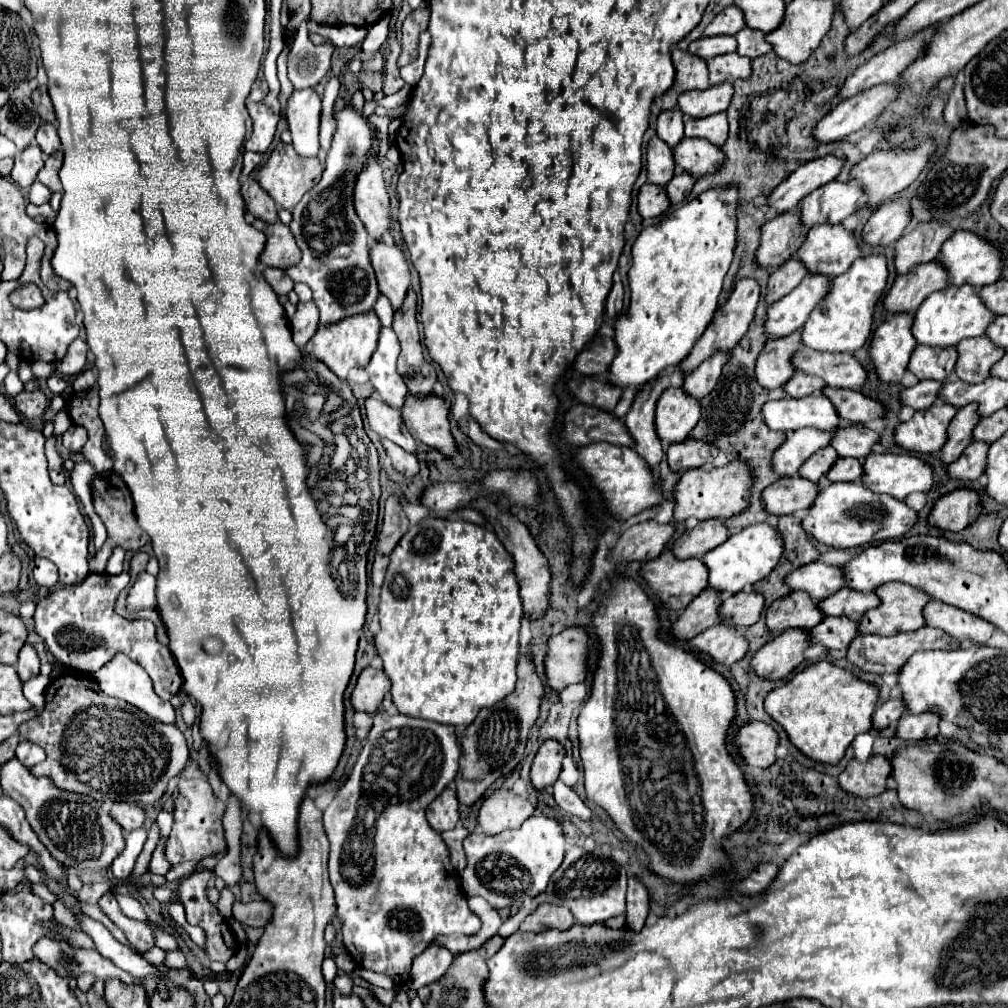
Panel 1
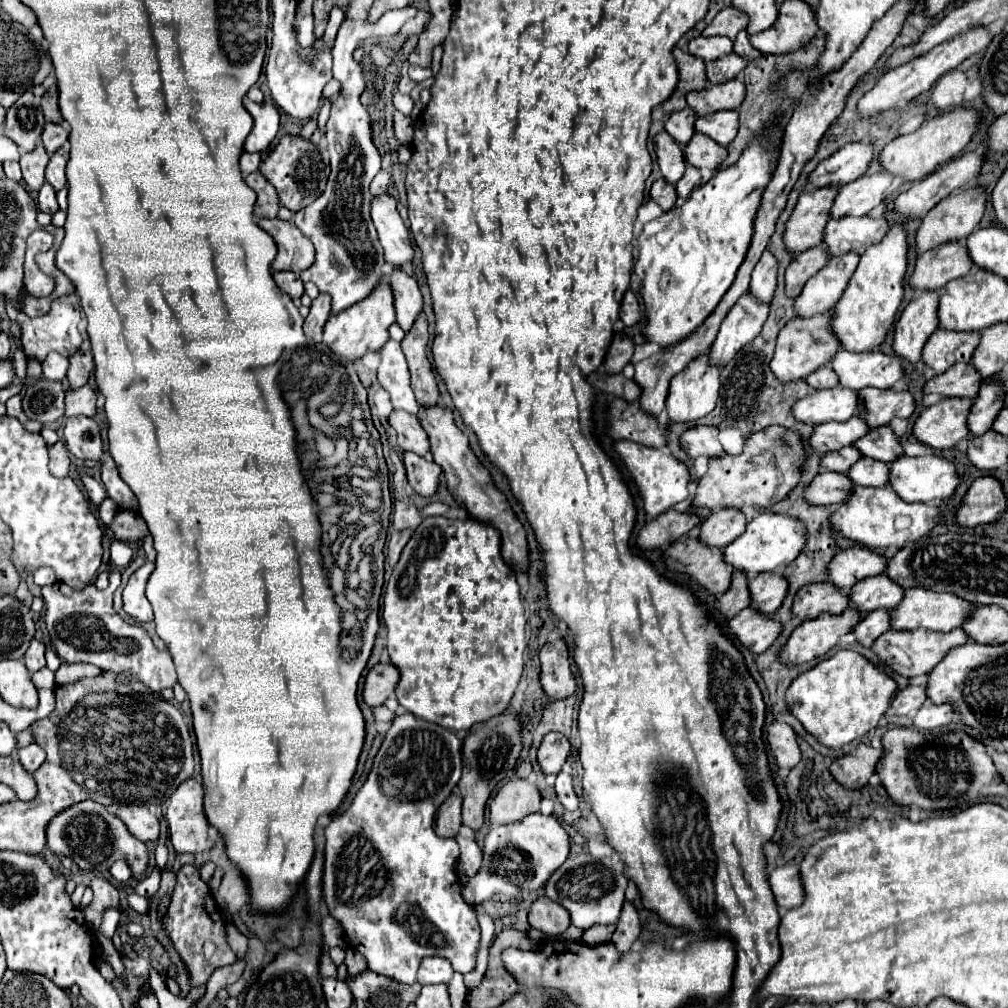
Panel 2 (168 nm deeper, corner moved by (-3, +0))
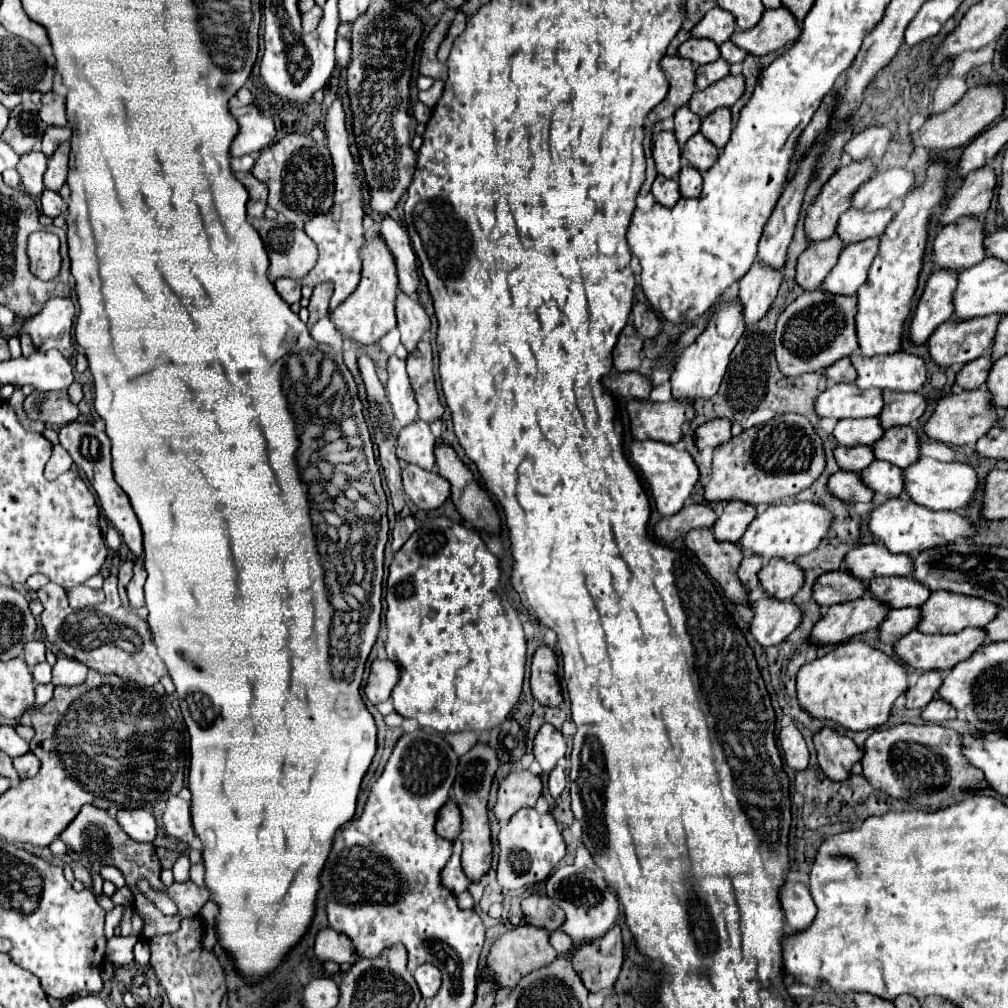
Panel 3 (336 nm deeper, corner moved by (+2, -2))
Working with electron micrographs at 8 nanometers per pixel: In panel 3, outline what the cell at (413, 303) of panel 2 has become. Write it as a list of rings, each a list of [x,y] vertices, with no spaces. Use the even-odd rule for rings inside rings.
[[[399,291],[397,295],[395,309],[397,309],[397,329],[401,331],[401,343],[411,353],[415,351],[419,339],[429,329],[429,323],[431,323],[429,315],[425,313],[425,309],[419,305],[417,299],[411,299],[403,291]]]

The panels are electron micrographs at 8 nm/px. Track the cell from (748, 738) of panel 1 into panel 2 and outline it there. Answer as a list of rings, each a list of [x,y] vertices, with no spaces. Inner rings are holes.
[[[776,721],[766,729],[766,733],[768,733],[770,751],[772,751],[778,767],[788,767],[790,769],[790,767],[800,763],[802,753],[800,753],[798,741],[796,741],[796,733],[790,725]]]

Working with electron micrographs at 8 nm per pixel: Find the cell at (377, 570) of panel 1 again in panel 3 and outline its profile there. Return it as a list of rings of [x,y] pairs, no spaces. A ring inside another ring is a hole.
[[[409,515],[409,517],[401,517],[397,523],[395,523],[395,527],[393,527],[393,531],[391,531],[391,535],[393,535],[393,541],[391,541],[391,549],[393,549],[393,553],[397,553],[401,547],[403,547],[403,543],[411,537],[411,533],[415,531],[415,519]]]

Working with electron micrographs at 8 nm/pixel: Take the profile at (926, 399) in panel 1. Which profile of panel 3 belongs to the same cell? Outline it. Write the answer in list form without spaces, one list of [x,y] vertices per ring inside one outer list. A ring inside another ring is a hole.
[[[981,355],[979,359],[967,363],[967,365],[957,373],[955,385],[959,385],[961,389],[969,389],[969,391],[983,387],[991,365],[993,365],[993,363],[991,363],[989,355]]]

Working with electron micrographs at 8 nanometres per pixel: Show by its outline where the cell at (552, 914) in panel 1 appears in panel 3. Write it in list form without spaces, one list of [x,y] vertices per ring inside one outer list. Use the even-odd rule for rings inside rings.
[[[531,895],[521,901],[521,909],[525,921],[533,927],[543,927],[547,931],[555,931],[561,927],[565,913],[557,907],[547,895]]]

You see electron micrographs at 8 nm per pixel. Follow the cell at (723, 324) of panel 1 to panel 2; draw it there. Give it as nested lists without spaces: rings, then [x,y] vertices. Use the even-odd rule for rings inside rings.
[[[766,249],[752,273],[752,283],[750,283],[750,293],[758,297],[758,301],[770,303],[774,297],[778,285],[778,259]]]

